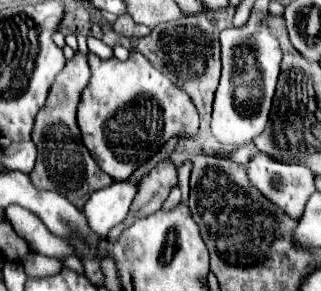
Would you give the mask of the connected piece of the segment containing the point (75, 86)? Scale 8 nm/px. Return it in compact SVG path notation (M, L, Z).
M77 52L75 58L65 64L63 72L57 74L45 106L35 116L35 126L31 132L31 140L33 144L37 144L37 162L33 172L29 174L33 186L39 190L51 190L61 194L67 200L71 200L77 208L81 208L93 192L113 184L113 178L97 166L95 158L85 148L77 126L77 104L87 82L89 82L89 66L85 56Z

